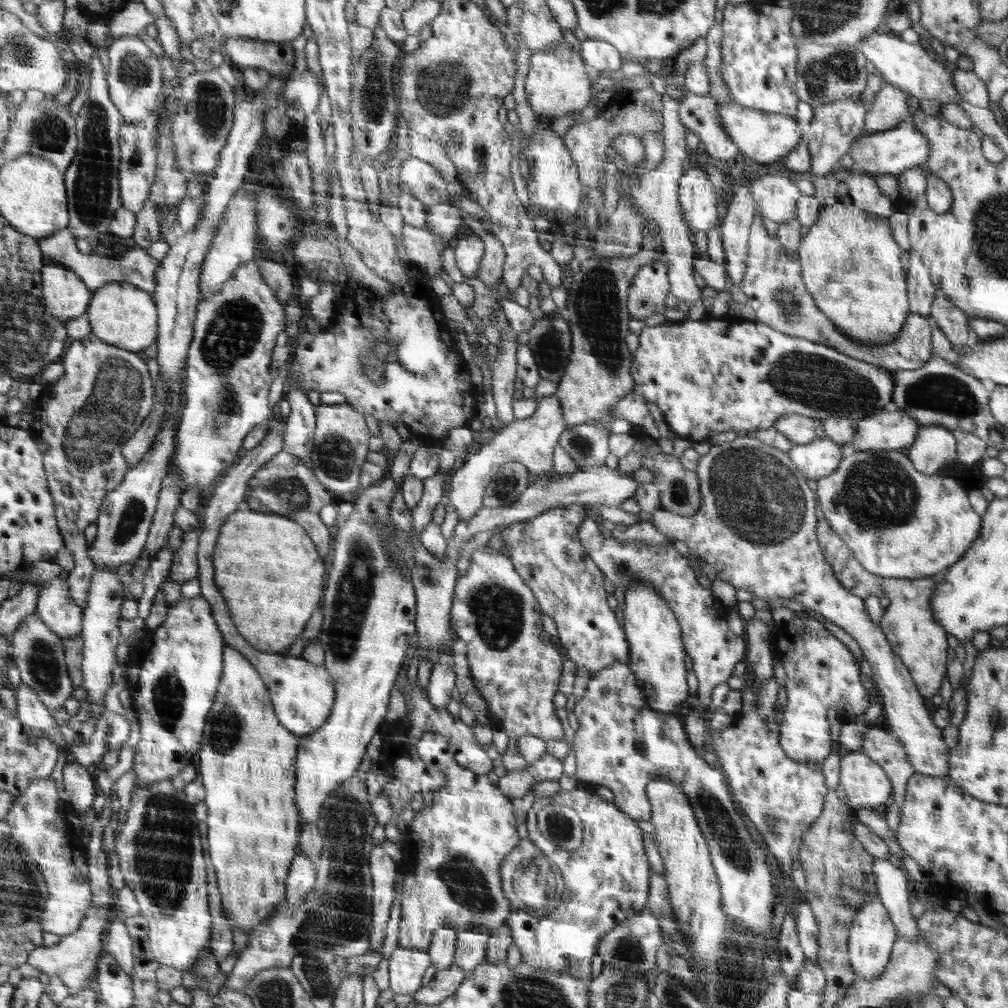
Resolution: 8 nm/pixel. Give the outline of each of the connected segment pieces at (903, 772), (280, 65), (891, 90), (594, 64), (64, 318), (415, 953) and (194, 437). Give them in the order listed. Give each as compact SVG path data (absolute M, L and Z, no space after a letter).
M884 724L868 725L862 741L862 752L884 769L893 787L892 798L902 808L908 780L915 770L898 737Z
M226 36L222 49L228 53L234 66L241 69L245 67L265 68L271 76L277 76L278 74L287 72L287 70L291 70L295 58L291 42L278 43L255 40L242 36Z
M884 83L875 94L874 102L866 114L865 125L859 136L893 129L910 119L909 92L890 83Z
M590 37L581 44L581 57L592 74L618 71L623 62L621 54L613 44Z
M44 262L45 307L59 322L68 322L89 310L92 291L75 271L61 263Z
M396 947L389 958L389 988L394 994L412 994L422 988L422 976L431 966L427 951Z
M254 260L243 262L234 271L220 292L212 299L198 302L195 315L192 343L188 350L186 368L185 406L177 429L178 450L173 457L179 470L179 487L186 491L187 486L201 489L202 486L216 484L214 480L222 470L234 466L244 436L256 426L266 424L270 418L268 390L272 384L270 362L276 336L284 330L284 308L275 291L261 274Z

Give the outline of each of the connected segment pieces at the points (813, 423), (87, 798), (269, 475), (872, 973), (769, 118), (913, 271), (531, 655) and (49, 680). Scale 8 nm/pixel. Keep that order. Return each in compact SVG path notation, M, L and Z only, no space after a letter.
M787 414L785 417L780 417L773 427L794 445L806 445L817 439L816 428L819 425L818 419L808 418L801 414Z
M77 760L64 765L62 779L69 804L74 808L76 816L82 818L93 806L94 796L98 792L96 780L88 773L87 767L82 766Z
M289 451L278 452L262 468L259 468L248 481L249 492L243 507L254 511L272 512L286 515L286 518L293 519L294 522L306 526L304 530L310 534L310 538L318 544L318 550L322 550L322 558L330 558L330 550L334 550L335 527L326 526L319 517L320 510L326 504L333 503L337 507L340 498L332 497L327 488L318 482L316 475L305 462L297 455L290 454Z
M867 892L865 894L865 902L863 902L861 909L858 910L852 920L847 944L847 953L855 976L859 976L864 980L872 980L882 974L889 961L891 950L897 937L894 924L888 915L888 910L880 902L880 898Z
M734 100L728 102L728 105L716 104L716 116L739 151L761 164L768 165L790 154L805 136L806 128L801 127L794 117L746 108Z
M911 249L909 252L907 271L909 313L924 315L931 314L936 288L930 280L930 273L923 265L919 252Z
M478 546L470 560L466 572L457 577L449 623L458 640L466 643L469 671L486 701L489 726L493 730L503 728L508 735L503 766L508 771L525 769L527 763L517 747L521 736L534 735L545 741L564 736L562 722L552 706L562 672L562 656L550 642L542 640L541 605L517 573L512 559L500 551Z
M37 611L29 614L9 637L11 660L16 663L20 672L21 683L29 686L39 701L53 715L55 710L64 708L63 704L72 697L74 690L72 677L68 676L67 664L64 664L64 640L46 626Z

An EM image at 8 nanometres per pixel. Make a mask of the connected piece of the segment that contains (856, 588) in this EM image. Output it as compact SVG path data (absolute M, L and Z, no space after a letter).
M827 520L817 522L816 534L824 562L832 567L833 575L842 587L863 599L868 596L890 599L890 604L885 608L879 624L886 640L890 643L890 648L910 671L918 692L924 698L932 698L935 694L939 694L940 685L947 674L947 666L952 656L946 641L946 631L934 620L930 606L930 599L937 592L940 576L906 579L872 574L853 557L851 550L831 529Z

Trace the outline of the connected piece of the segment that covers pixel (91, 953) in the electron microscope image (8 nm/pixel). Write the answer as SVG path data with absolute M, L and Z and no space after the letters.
M94 905L86 911L86 920L80 924L76 932L70 936L64 936L58 944L46 947L38 947L29 954L26 964L36 968L41 973L47 974L50 978L57 977L67 986L69 994L78 994L89 982L94 984L94 975L99 961L103 957L104 934L108 926L109 916L113 907L99 908Z

